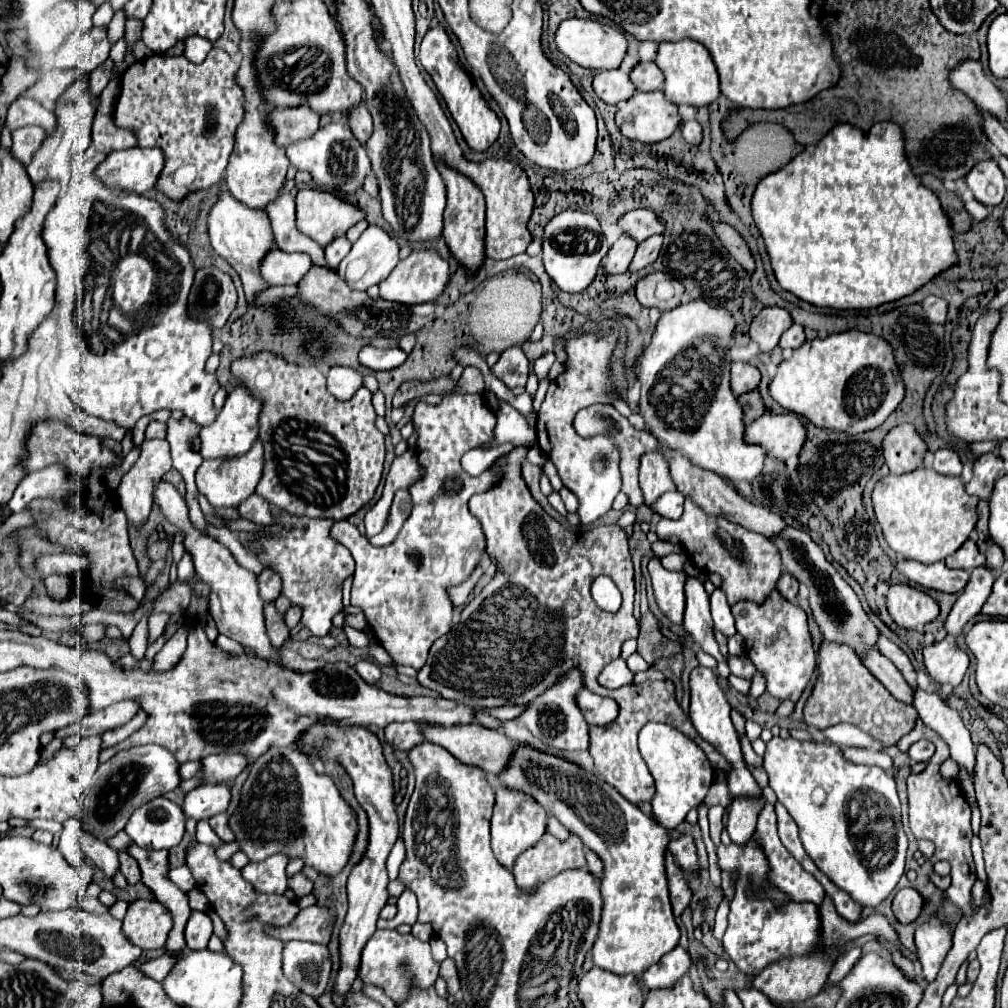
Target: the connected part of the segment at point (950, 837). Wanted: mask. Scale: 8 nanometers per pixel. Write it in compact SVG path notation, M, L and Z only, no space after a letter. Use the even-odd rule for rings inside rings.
M929 762L919 774L911 774L907 779L909 826L915 838L925 838L935 842L935 854L931 862L947 860L951 864L951 886L947 888L947 898L965 914L975 916L977 906L973 904L971 888L977 880L975 862L971 856L971 808L963 798L961 786L955 780L945 780L939 772L941 764Z

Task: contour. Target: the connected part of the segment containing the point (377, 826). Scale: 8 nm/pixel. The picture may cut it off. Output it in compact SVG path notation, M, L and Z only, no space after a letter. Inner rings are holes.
M315 722L309 730L305 730L297 744L295 744L305 756L311 760L329 760L337 762L345 768L345 772L351 776L353 786L355 786L355 798L359 804L365 808L369 816L369 846L367 852L357 864L347 880L347 894L349 894L349 910L345 916L345 922L339 932L339 954L341 954L341 966L335 976L333 992L337 996L345 996L351 990L351 982L357 978L357 970L361 964L361 952L367 944L367 938L377 930L377 918L381 908L385 906L389 894L385 890L389 878L385 870L387 856L399 836L399 824L397 824L397 814L395 814L395 804L393 804L393 776L391 770L383 758L381 744L377 736L367 730L365 726L339 726L333 722Z

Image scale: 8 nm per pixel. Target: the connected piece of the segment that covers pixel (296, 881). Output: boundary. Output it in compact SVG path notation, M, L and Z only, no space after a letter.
M299 872L297 876L293 876L293 878L289 880L289 884L291 884L293 892L297 894L297 898L303 898L303 896L311 894L311 890L313 890L313 882L311 882L311 880L307 880L301 872Z

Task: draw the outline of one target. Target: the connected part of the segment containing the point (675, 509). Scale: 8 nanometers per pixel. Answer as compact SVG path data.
M675 490L675 492L663 494L663 496L657 500L655 510L657 510L663 518L677 520L677 518L683 514L683 502L685 502L685 496Z

